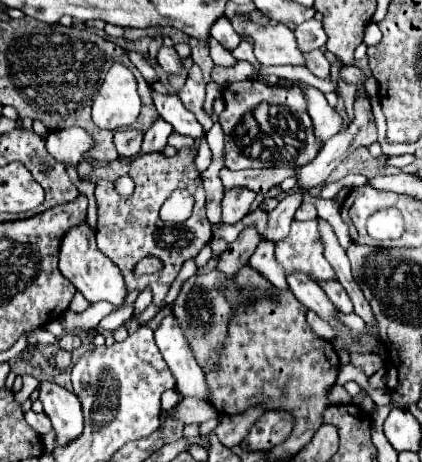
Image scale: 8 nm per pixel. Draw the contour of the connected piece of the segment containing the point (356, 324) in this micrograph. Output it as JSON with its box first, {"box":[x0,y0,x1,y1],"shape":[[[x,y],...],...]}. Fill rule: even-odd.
{"box":[341,313,365,333],"shape":[[[351,313],[351,315],[341,315],[341,321],[345,323],[345,325],[349,325],[353,331],[357,331],[357,333],[365,333],[365,323],[363,323],[363,319],[359,319],[355,313]]]}

